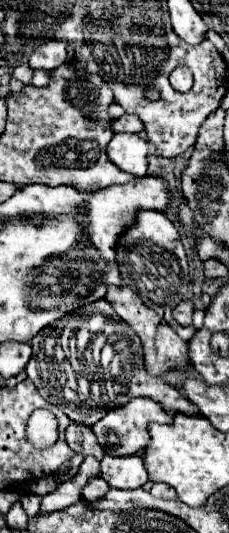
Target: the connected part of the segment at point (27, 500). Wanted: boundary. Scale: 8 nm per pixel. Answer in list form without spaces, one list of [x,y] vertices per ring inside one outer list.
[[[24,494],[20,502],[22,502],[22,506],[24,506],[24,510],[26,510],[28,516],[36,516],[36,510],[38,510],[38,506],[40,506],[40,496]]]

